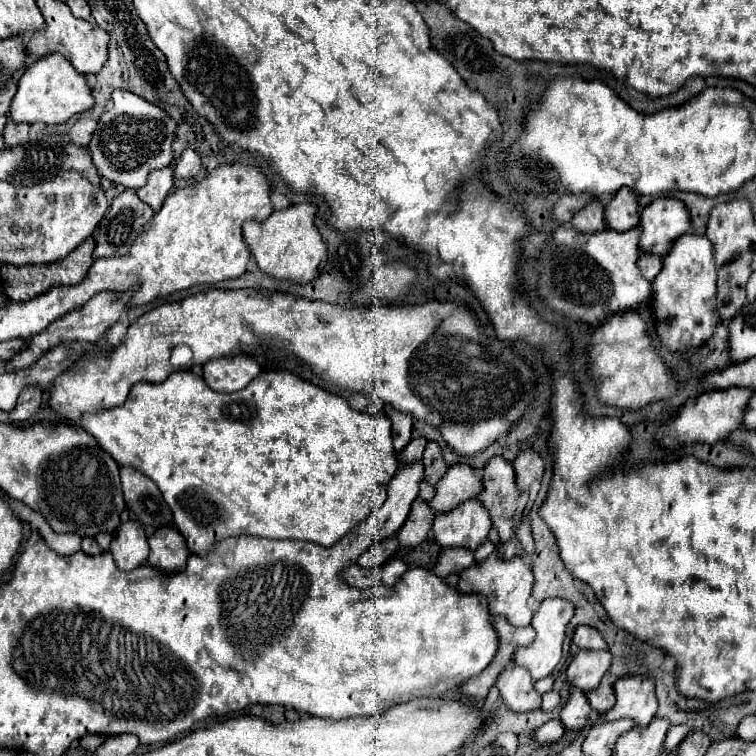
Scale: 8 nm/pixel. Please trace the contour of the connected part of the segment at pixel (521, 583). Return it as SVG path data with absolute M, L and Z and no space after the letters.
M493 551L487 559L473 563L465 571L461 571L461 593L483 593L489 599L491 615L505 615L507 621L515 627L525 627L533 619L533 611L529 607L529 595L533 587L533 571L521 557L513 557L511 561L501 559L497 551Z

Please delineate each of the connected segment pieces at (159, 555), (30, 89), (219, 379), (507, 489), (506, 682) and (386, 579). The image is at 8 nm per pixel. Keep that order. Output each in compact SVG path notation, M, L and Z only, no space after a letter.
M175 527L157 529L149 537L149 547L151 553L147 557L147 565L167 573L177 573L185 569L189 549L185 537Z
M59 53L45 55L39 61L31 63L25 69L25 73L17 85L19 85L19 89L11 103L11 119L15 123L41 121L47 125L55 125L55 123L67 121L69 117L73 117L77 113L83 113L95 105L95 99L91 95L85 75L75 71L71 61Z
M249 357L213 359L203 365L203 379L213 391L235 393L245 389L257 375L261 365Z
M493 457L483 471L485 489L477 497L491 515L493 527L499 531L501 543L515 537L515 529L523 519L527 493L517 491L515 471L503 457Z
M507 667L497 679L497 687L511 711L523 713L541 707L541 695L535 689L535 681L523 667Z
M391 559L389 563L385 563L381 567L381 583L391 587L391 585L395 585L403 577L405 571L407 571L407 565L401 559Z

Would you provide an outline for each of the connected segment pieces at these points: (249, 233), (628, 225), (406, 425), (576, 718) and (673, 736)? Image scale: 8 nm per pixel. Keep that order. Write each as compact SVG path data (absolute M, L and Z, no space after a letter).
M297 203L285 209L273 211L265 221L249 219L243 223L243 237L251 247L251 253L259 269L277 279L289 279L295 283L309 283L319 275L321 263L327 259L327 245L315 225L317 205Z
M621 187L605 205L605 223L615 231L629 231L639 225L637 193L633 193L629 187Z
M391 405L385 407L385 413L387 417L393 421L393 445L395 445L395 451L403 451L409 441L411 441L411 431L413 431L413 417L407 415L407 413L401 413L397 409L393 409Z
M573 687L569 701L561 711L561 723L565 725L565 729L583 729L583 727L591 725L597 719L599 719L599 713L593 711L593 707L589 705L585 693L577 691Z
M675 725L675 727L671 727L669 729L669 733L667 733L667 737L665 737L665 741L663 741L663 751L673 751L673 749L677 749L677 745L681 743L681 739L685 739L685 735L691 731L691 727L689 725Z

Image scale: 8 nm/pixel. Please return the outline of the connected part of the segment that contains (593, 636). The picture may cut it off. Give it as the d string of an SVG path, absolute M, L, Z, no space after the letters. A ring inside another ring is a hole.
M589 625L577 627L577 631L573 635L573 643L579 649L607 649L607 643L605 643L603 635L597 629L589 627Z

